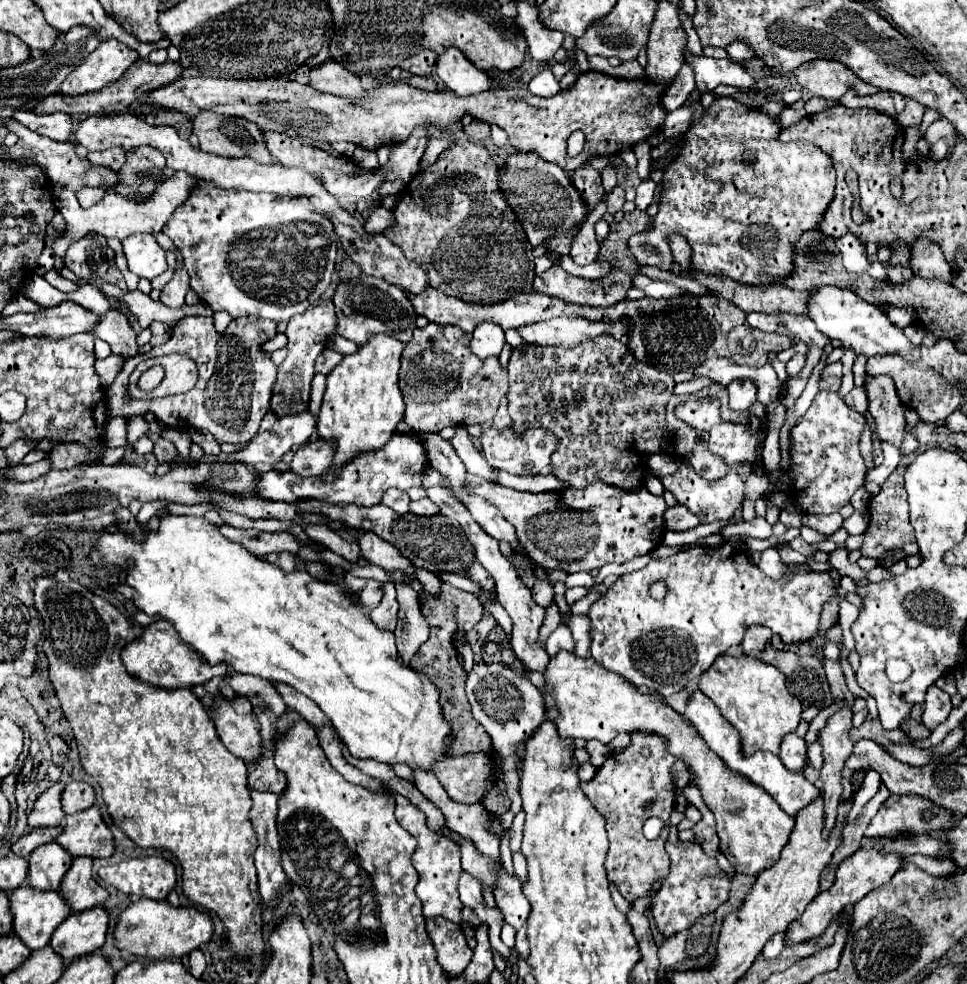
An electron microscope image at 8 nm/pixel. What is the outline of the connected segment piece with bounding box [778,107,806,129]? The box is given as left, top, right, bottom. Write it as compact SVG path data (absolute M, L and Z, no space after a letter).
M786 107L786 109L780 113L780 119L778 119L778 121L780 121L780 129L794 125L794 123L796 123L796 121L800 121L804 115L806 115L806 111L804 111L804 109L800 109L800 111L794 111L794 109Z

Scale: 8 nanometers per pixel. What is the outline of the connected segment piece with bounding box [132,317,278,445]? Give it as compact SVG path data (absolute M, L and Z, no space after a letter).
M184 317L170 333L170 339L152 349L158 353L188 353L194 357L200 375L194 389L164 399L132 401L132 413L154 411L156 419L174 429L206 429L222 443L248 443L258 435L260 421L270 409L270 397L278 367L272 363L264 343L276 335L276 323L260 317L240 317L224 333L216 333L212 317Z

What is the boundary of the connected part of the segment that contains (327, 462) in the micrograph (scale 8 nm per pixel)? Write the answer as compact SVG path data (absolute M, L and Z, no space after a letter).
M316 439L308 443L304 449L298 449L290 467L296 475L302 477L318 477L332 465L332 455L336 453L336 447L324 439Z

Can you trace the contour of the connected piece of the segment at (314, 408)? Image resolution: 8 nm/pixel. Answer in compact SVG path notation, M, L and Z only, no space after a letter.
M316 373L314 375L314 381L312 381L312 399L310 399L310 411L314 415L319 415L324 387L326 387L326 377L320 375L320 373Z

